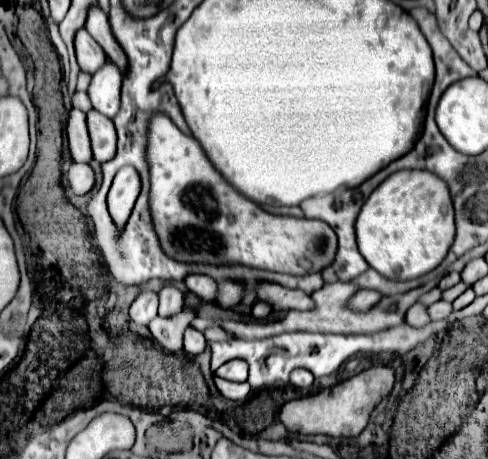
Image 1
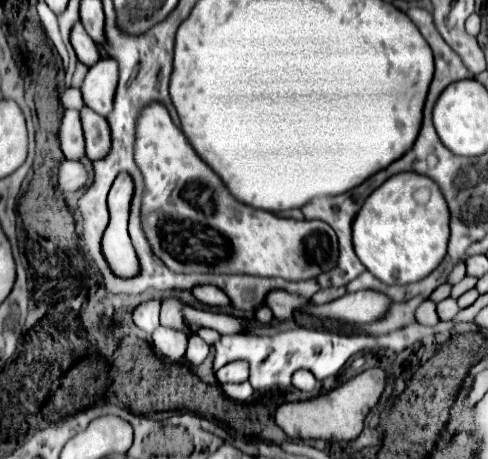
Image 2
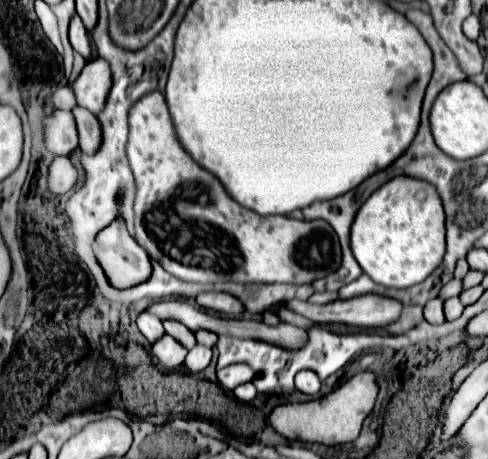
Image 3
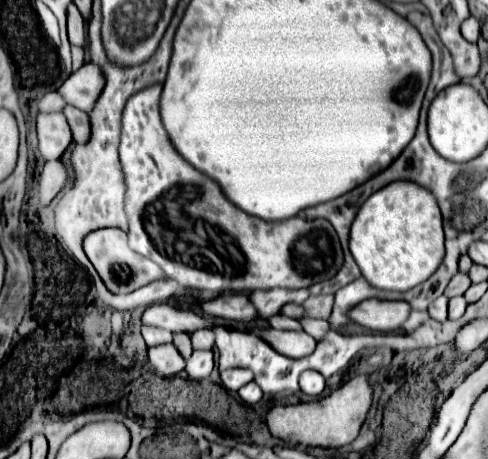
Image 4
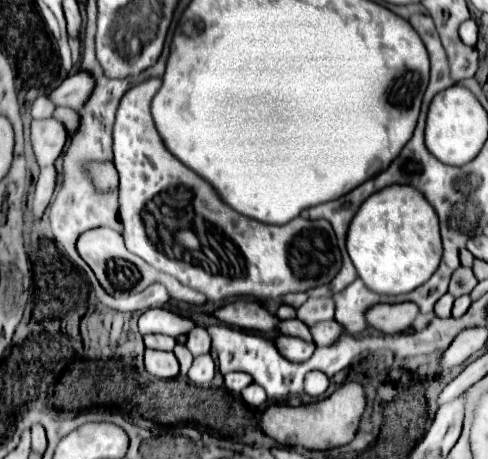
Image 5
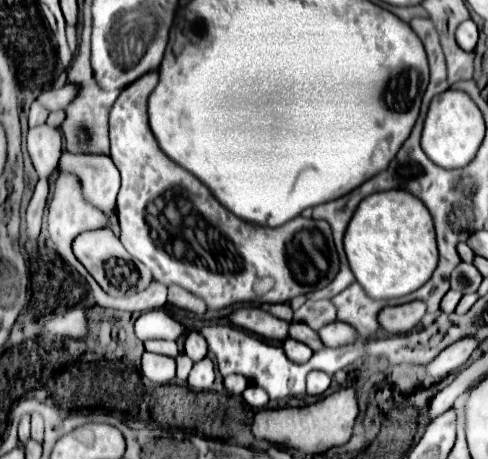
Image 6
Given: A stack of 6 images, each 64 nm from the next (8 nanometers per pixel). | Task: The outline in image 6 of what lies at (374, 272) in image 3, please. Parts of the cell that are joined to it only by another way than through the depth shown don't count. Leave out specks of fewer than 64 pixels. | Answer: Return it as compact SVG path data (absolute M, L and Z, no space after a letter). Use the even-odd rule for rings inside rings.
M404 190L366 196L348 224L344 252L356 282L370 298L388 300L406 296L426 284L438 264L432 216L416 196Z

